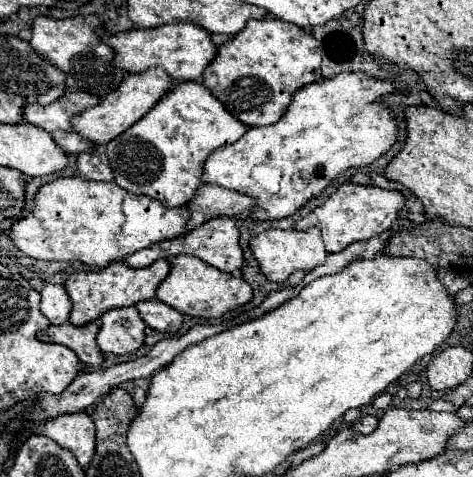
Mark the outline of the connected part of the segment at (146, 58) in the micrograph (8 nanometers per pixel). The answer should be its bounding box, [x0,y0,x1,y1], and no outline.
[103,24,215,82]

